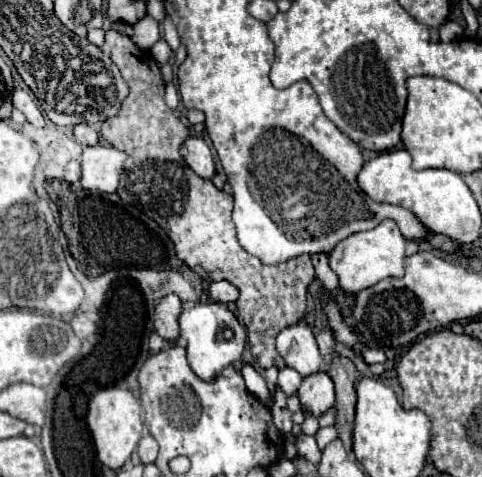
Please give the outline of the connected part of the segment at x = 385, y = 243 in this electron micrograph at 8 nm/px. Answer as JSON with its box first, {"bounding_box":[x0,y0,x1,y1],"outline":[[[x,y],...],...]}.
{"bounding_box":[329,219,405,295],"outline":[[[391,219],[381,221],[377,227],[369,231],[355,233],[339,241],[329,257],[331,269],[339,275],[341,289],[347,291],[349,295],[359,293],[361,289],[367,289],[385,277],[403,277],[403,261],[405,261],[405,239],[397,223]]]}

